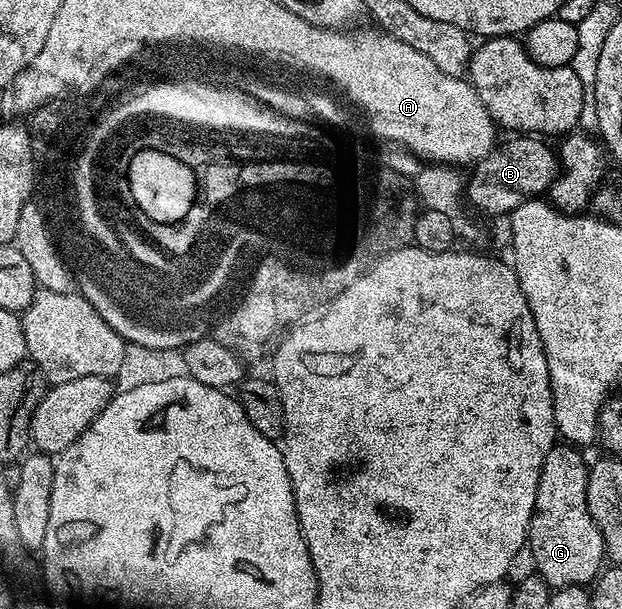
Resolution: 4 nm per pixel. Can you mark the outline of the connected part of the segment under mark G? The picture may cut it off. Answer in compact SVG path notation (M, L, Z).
M567 442L552 445L542 474L538 478L538 494L528 527L527 551L532 551L535 571L547 582L549 589L588 586L599 577L605 563L602 534L594 522L586 502L589 461L579 447Z

